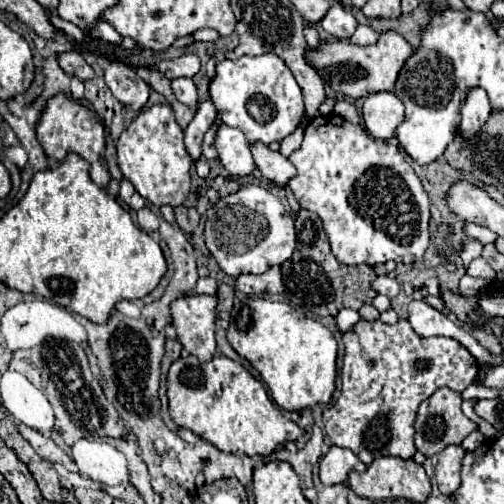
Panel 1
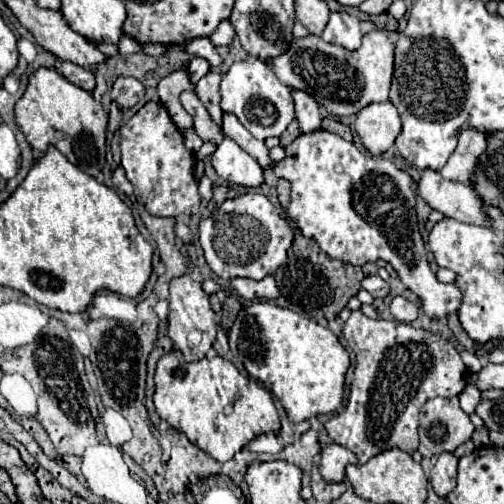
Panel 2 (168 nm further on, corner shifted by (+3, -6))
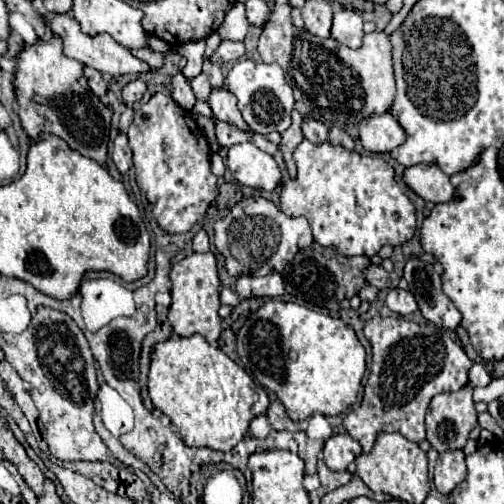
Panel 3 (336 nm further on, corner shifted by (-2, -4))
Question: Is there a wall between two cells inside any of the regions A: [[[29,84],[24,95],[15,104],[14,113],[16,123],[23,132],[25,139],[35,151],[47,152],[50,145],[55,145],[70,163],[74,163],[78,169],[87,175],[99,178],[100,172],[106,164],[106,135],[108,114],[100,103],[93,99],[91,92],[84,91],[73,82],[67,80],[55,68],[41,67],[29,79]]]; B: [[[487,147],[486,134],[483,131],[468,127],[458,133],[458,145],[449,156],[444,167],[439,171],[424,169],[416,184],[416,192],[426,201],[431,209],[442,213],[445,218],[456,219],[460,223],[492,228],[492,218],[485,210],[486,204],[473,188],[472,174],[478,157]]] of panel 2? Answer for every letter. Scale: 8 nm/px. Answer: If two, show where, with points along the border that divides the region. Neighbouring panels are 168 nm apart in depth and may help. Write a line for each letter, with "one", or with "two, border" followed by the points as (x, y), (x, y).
A: one
B: two, border (439, 171), (443, 177), (451, 181), (465, 182), (471, 186)

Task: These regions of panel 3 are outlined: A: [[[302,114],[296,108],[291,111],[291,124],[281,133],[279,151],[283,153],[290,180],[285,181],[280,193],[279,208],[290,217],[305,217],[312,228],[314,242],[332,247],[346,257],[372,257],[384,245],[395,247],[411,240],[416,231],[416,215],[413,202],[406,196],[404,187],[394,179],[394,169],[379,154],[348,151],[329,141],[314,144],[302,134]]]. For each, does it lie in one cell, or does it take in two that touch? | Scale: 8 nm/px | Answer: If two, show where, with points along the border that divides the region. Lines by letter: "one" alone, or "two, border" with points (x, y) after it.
A: two, border (304, 137), (293, 150), (292, 158), (296, 167), (296, 174), (290, 179)

